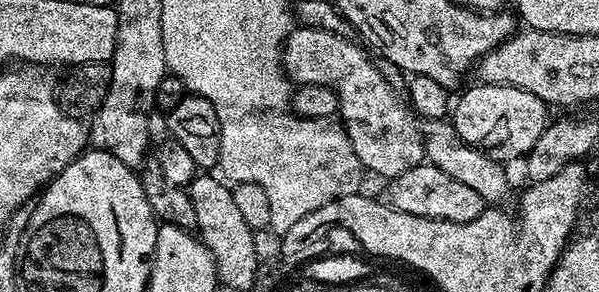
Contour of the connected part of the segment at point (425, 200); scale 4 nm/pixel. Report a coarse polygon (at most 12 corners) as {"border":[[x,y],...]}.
{"border":[[421,164],[391,179],[387,205],[466,224],[486,208],[474,188]]}

